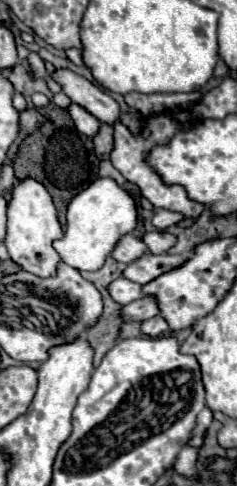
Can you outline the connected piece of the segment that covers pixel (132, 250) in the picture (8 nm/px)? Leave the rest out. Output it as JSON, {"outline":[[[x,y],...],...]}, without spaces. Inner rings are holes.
{"outline":[[[128,233],[118,241],[118,245],[112,251],[112,257],[122,263],[132,263],[134,259],[142,257],[146,251],[148,251],[146,243],[142,239],[136,239],[132,233]]]}

